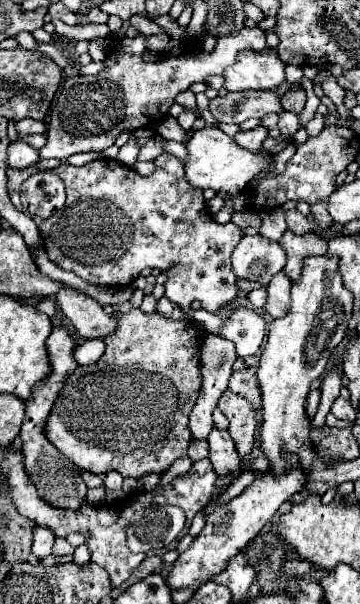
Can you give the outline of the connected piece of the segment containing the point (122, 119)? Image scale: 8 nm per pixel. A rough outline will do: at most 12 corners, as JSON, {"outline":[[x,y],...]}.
{"outline":[[261,29],[185,45],[155,61],[109,53],[99,75],[69,77],[43,159],[103,151],[159,123],[195,81],[221,75]]}

